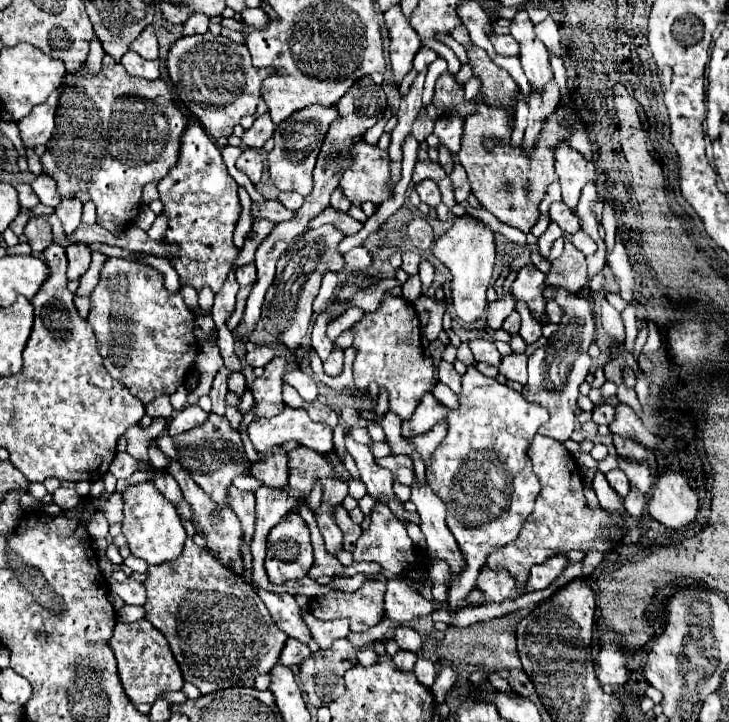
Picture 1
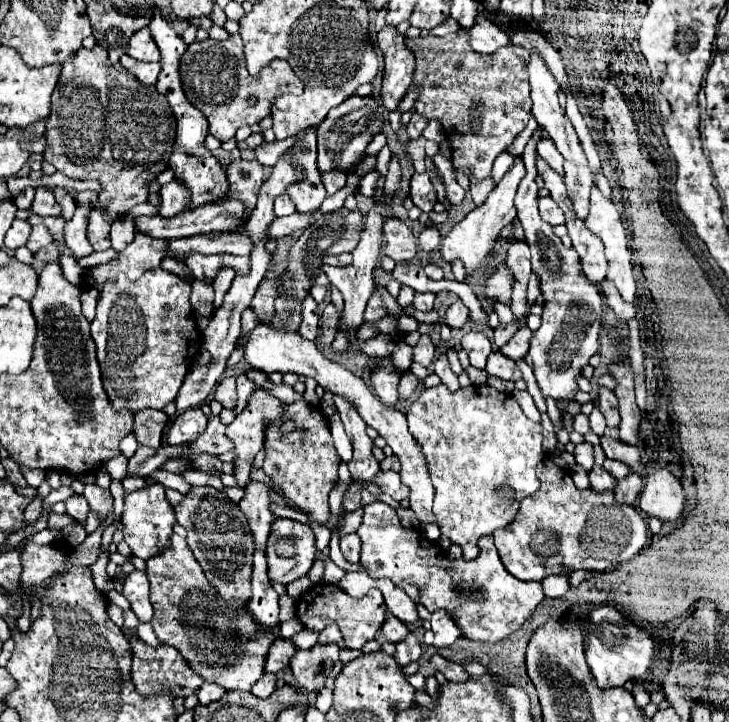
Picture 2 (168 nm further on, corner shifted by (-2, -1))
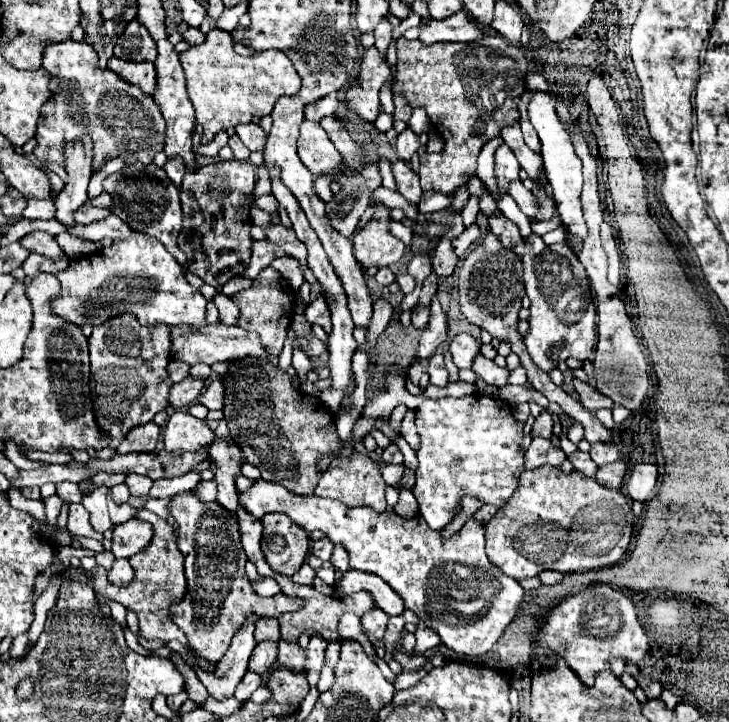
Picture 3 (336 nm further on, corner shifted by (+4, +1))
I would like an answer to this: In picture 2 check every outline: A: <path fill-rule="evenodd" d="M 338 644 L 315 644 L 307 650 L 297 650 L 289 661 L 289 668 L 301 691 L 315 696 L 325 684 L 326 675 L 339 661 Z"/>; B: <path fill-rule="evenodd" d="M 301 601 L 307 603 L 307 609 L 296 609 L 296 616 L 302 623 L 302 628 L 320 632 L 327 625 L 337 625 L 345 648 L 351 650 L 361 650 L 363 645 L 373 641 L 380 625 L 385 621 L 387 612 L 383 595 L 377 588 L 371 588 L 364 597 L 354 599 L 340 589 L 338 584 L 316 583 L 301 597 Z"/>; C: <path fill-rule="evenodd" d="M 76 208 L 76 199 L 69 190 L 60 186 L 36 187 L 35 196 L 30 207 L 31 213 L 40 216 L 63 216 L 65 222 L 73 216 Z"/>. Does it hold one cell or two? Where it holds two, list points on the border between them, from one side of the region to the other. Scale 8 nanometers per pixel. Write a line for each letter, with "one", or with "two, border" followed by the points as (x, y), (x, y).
A: one
B: one
C: two, border (49, 187), (56, 201), (62, 214)

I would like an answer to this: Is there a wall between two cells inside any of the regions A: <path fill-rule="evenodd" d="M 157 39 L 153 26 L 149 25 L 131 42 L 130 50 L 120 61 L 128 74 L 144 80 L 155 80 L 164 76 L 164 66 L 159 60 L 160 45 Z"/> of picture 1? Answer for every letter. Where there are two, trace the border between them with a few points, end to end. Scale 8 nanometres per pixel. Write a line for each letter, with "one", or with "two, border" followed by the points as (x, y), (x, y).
A: two, border (130, 48), (145, 59), (158, 59)

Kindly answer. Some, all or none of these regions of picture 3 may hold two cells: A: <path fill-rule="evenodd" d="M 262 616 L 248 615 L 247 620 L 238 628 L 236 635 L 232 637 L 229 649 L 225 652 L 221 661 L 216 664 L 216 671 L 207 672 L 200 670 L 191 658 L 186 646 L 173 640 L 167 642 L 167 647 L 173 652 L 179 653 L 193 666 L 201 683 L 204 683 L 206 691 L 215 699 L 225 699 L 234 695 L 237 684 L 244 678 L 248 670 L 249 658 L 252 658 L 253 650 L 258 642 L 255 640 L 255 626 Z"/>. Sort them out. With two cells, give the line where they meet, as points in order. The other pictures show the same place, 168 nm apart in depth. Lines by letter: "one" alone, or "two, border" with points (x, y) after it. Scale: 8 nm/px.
A: one

